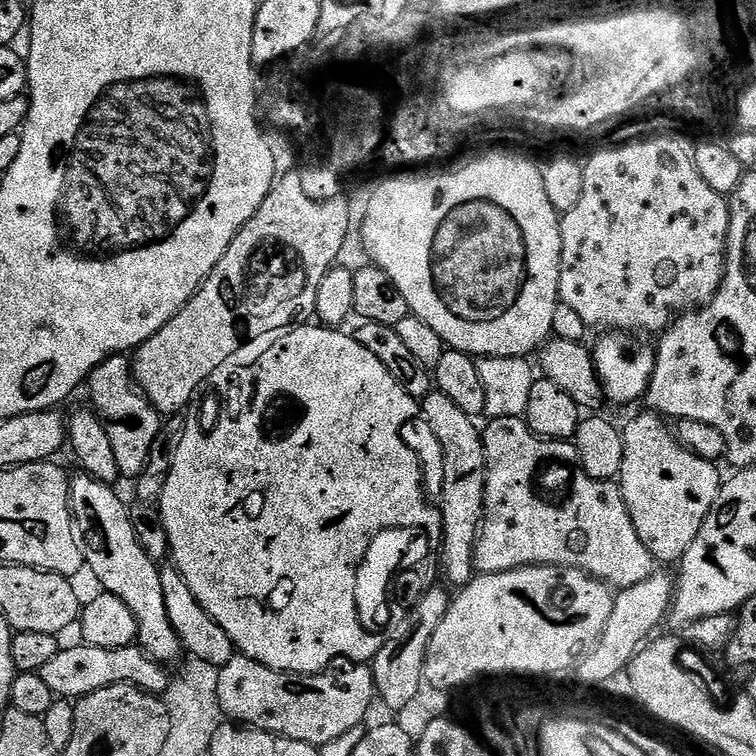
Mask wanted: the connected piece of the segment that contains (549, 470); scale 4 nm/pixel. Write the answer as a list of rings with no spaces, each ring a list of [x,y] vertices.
[[[515,416],[514,418],[491,418],[488,425],[483,425],[482,439],[486,454],[486,490],[484,491],[484,521],[480,524],[480,534],[476,537],[476,549],[473,562],[476,572],[505,572],[515,568],[525,568],[531,564],[563,564],[570,568],[580,568],[589,572],[597,580],[604,581],[613,589],[629,588],[642,582],[647,576],[653,575],[654,561],[650,550],[642,546],[642,538],[638,538],[638,530],[634,530],[634,522],[630,522],[630,510],[626,510],[626,502],[622,498],[619,483],[610,480],[595,480],[584,472],[580,464],[580,455],[572,440],[548,440],[545,436],[535,436],[530,430],[527,420]]]

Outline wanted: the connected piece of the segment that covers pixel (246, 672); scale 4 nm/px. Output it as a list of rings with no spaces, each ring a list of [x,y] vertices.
[[[239,654],[233,655],[230,662],[226,662],[226,666],[222,666],[218,672],[218,702],[221,704],[223,715],[229,721],[235,722],[240,726],[247,726],[249,728],[261,728],[264,732],[272,732],[275,736],[285,736],[291,740],[298,742],[306,742],[307,744],[315,744],[321,746],[326,743],[334,742],[336,738],[342,737],[348,730],[353,729],[359,724],[364,724],[367,721],[368,711],[372,708],[372,700],[377,699],[376,683],[372,677],[371,667],[364,666],[364,668],[354,668],[358,666],[348,666],[345,672],[340,672],[337,676],[328,676],[329,674],[301,674],[299,672],[279,672],[270,666],[262,666],[262,662],[254,662],[249,656],[242,656]]]

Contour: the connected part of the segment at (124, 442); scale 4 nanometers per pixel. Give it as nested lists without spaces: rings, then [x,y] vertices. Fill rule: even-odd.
[[[125,355],[111,356],[92,371],[86,382],[91,405],[95,408],[110,439],[121,477],[134,480],[140,476],[153,448],[154,438],[163,428],[161,413],[146,399],[135,383],[131,361]]]

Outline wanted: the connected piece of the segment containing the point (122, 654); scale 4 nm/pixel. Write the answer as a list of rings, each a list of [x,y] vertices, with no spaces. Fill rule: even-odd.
[[[77,642],[73,648],[68,648],[68,646],[61,647],[60,652],[54,654],[54,658],[50,658],[50,662],[46,662],[46,666],[42,666],[39,674],[42,682],[46,682],[46,686],[50,686],[50,690],[56,697],[75,702],[81,696],[94,694],[94,690],[102,690],[106,686],[114,686],[115,684],[132,684],[136,688],[143,688],[146,692],[164,694],[170,685],[170,675],[168,676],[168,672],[164,668],[167,667],[161,661],[153,660],[139,646],[106,650],[102,646],[90,646],[83,642]]]

